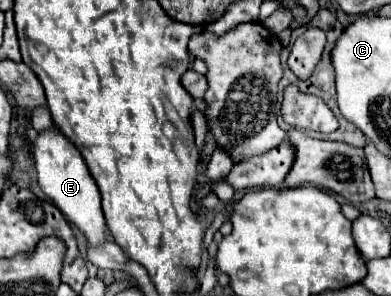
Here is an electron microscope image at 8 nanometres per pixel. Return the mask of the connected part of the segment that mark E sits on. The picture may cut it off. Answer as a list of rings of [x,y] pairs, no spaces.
[[[48,130],[38,134],[34,142],[34,160],[36,160],[38,184],[42,192],[60,208],[66,220],[72,222],[86,236],[90,246],[102,246],[108,240],[106,236],[108,226],[104,222],[100,208],[100,192],[76,146],[70,140],[66,140],[60,132]]]

